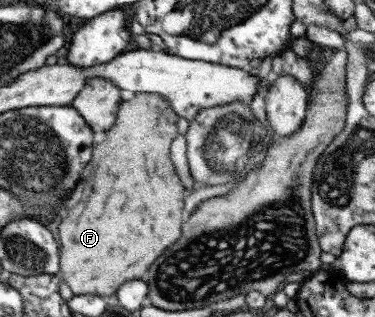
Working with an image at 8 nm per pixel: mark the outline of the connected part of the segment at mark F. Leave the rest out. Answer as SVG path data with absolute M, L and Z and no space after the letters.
M135 94L132 99L122 100L117 108L117 119L115 123L106 130L106 137L103 142L99 143L92 149L91 173L89 177L83 181L83 191L81 195L71 203L67 217L61 221L59 225L59 241L60 246L60 269L59 277L61 281L65 282L73 291L73 295L95 295L101 297L108 297L117 295L117 289L126 282L133 281L133 279L144 279L143 275L147 274L147 269L151 267L151 263L159 258L159 255L181 237L182 227L181 219L183 219L184 199L187 196L186 189L182 185L182 181L175 175L173 169L173 162L170 156L170 149L173 140L178 136L177 132L178 115L171 107L171 104L159 94Z

